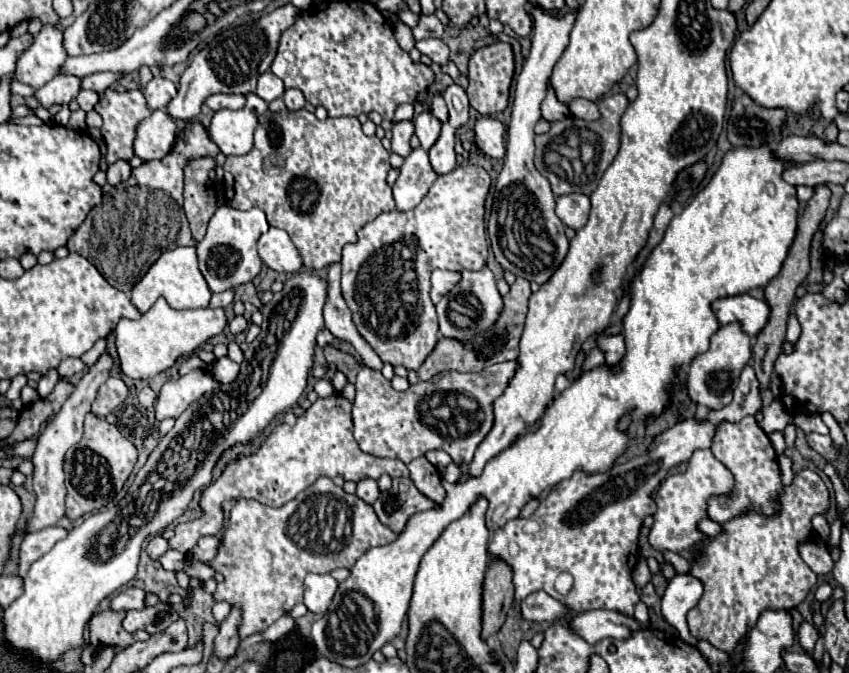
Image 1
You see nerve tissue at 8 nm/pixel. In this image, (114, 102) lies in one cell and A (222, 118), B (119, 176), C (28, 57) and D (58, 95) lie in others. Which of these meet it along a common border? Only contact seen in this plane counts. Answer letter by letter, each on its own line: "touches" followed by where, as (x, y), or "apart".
A: apart
B: touches (120, 159)
C: apart
D: apart

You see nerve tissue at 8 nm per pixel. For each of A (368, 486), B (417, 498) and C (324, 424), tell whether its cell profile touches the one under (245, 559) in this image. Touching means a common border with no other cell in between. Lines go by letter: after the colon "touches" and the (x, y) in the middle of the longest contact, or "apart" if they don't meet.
A: touches (362, 499)
B: touches (381, 521)
C: touches (286, 502)

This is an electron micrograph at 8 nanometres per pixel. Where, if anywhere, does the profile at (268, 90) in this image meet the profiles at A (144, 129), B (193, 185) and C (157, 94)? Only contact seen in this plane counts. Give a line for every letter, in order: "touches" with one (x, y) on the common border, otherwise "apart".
A: apart
B: apart
C: apart

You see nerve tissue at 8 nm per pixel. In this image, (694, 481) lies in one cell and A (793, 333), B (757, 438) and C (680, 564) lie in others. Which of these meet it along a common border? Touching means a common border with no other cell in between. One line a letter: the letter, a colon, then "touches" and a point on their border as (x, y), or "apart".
A: apart
B: touches (731, 474)
C: touches (671, 551)

